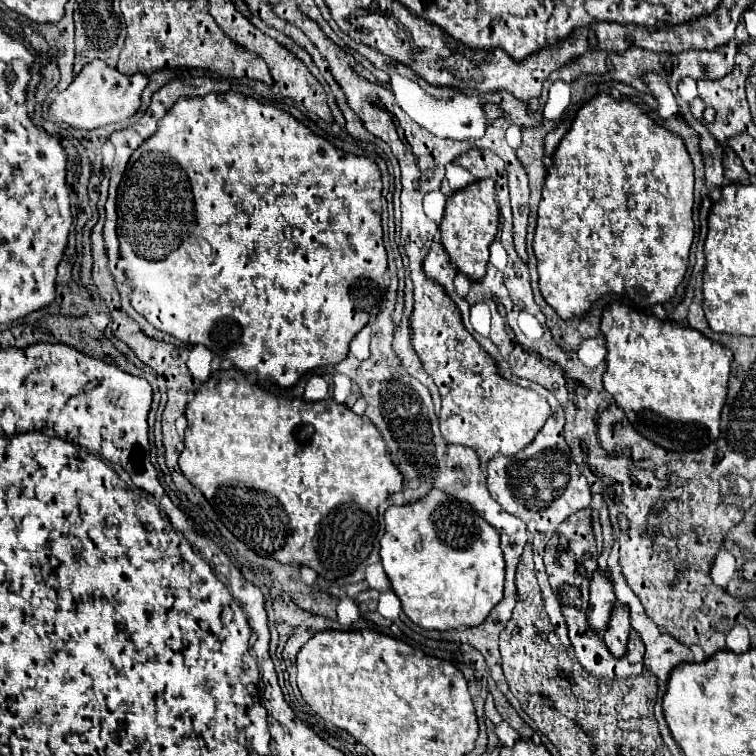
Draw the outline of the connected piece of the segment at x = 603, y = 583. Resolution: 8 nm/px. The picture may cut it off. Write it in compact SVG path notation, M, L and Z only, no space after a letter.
M595 572L589 584L589 626L591 630L597 630L597 634L607 630L611 612L615 606L615 594L613 586L607 576Z

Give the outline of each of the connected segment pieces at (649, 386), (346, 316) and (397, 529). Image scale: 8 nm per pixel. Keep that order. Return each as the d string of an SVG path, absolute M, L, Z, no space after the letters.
M611 304L603 312L601 332L607 342L607 372L603 374L603 386L635 430L673 452L695 452L721 436L721 410L727 398L727 380L733 358L733 352L727 346L705 338L689 326L681 326L673 320L659 320L653 314L637 312L625 304Z
M225 92L225 94L207 94L203 98L181 98L175 102L175 106L165 114L165 118L159 120L157 124L157 132L153 136L149 136L131 156L127 170L121 178L119 190L117 190L117 236L119 236L119 246L121 246L121 258L119 264L123 266L125 272L125 290L129 296L131 306L147 318L149 324L153 324L157 330L171 334L173 338L181 340L181 342L189 342L189 344L203 344L207 346L213 354L217 354L219 358L229 358L237 368L241 368L243 372L259 372L261 378L271 378L275 380L279 386L293 386L303 374L307 374L313 368L319 366L327 366L327 364L337 364L341 362L347 354L349 354L349 342L351 338L369 322L371 316L379 314L379 300L381 300L381 290L385 292L385 272L387 272L387 252L383 246L383 230L381 230L381 172L375 164L373 158L365 158L365 156L353 156L353 154L345 154L339 148L335 148L333 144L329 144L327 140L323 140L321 136L315 136L311 130L307 130L301 122L297 122L291 114L277 110L273 106L265 106L255 102L253 98L247 98L243 94L237 92Z
M431 490L425 498L405 504L405 506L389 506L385 512L385 534L381 538L381 564L391 580L393 592L397 594L397 598L403 604L403 612L411 618L413 624L425 628L425 630L453 630L459 626L479 626L481 622L485 622L485 618L489 616L489 612L499 604L501 596L503 596L503 578L505 578L505 562L503 562L503 552L499 546L499 534L493 526L489 526L467 502L457 500L455 496L449 496L441 490Z

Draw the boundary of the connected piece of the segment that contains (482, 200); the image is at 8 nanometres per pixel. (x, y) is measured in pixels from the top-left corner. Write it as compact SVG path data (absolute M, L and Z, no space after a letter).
M477 180L465 190L457 190L445 206L445 214L441 220L441 244L447 250L451 262L457 266L461 274L469 280L477 282L485 276L489 262L489 244L497 236L499 210L495 198L495 182L493 180Z

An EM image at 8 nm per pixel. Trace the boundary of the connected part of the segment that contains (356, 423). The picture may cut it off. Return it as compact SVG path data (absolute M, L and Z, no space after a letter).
M235 368L211 374L209 380L195 392L195 398L187 404L185 416L189 420L189 426L185 430L185 440L183 440L185 450L179 456L179 468L181 468L183 476L195 488L199 488L205 494L205 498L209 500L209 504L213 506L213 510L217 512L221 522L231 530L231 534L235 538L245 542L259 556L273 558L281 564L309 566L319 576L323 576L325 580L335 580L339 576L347 576L363 560L367 560L367 556L373 550L373 542L375 542L375 536L377 536L377 530L379 530L377 508L389 494L399 492L401 486L403 486L401 472L391 462L391 458L387 458L385 442L383 442L381 434L377 432L377 428L373 426L373 422L369 422L363 416L353 414L345 404L337 404L335 400L309 402L309 400L303 400L303 398L281 398L281 396L275 396L275 394L269 394L269 392L261 390L257 384L251 384L245 378L245 374L235 370Z

